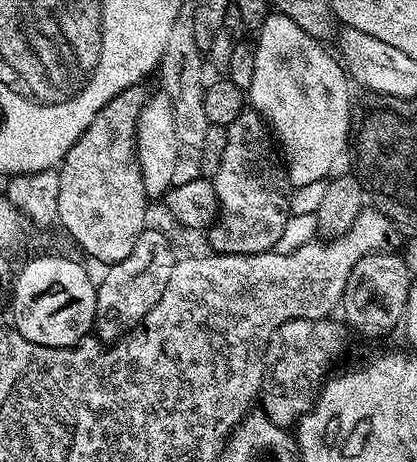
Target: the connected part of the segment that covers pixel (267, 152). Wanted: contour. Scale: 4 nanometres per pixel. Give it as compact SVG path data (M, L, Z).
M245 108L226 127L222 164L211 184L216 190L218 221L206 231L212 245L209 247L217 254L266 254L274 251L289 217L290 183L270 127L258 111Z

